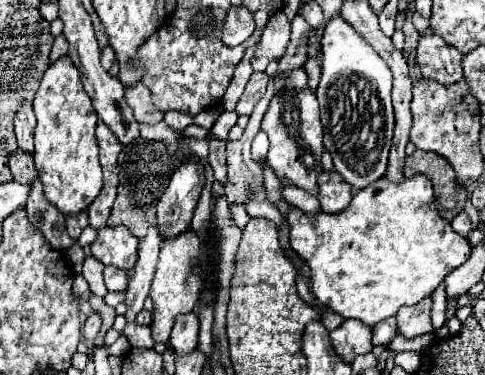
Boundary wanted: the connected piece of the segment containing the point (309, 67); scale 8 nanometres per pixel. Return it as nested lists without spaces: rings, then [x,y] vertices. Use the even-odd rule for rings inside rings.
[[[308,58],[308,60],[304,62],[304,72],[308,74],[308,86],[310,86],[310,90],[314,92],[314,88],[318,86],[318,76],[320,76],[318,58]]]

